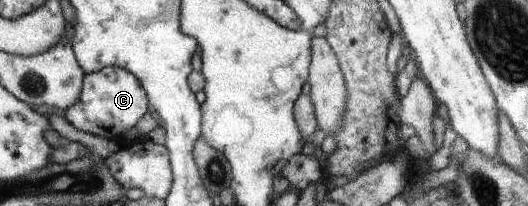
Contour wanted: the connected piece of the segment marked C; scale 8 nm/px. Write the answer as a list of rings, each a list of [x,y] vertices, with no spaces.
[[[107,66],[90,74],[84,74],[82,90],[77,103],[65,110],[65,119],[85,133],[115,140],[122,133],[135,127],[149,111],[149,100],[141,84],[132,73],[120,67]]]

